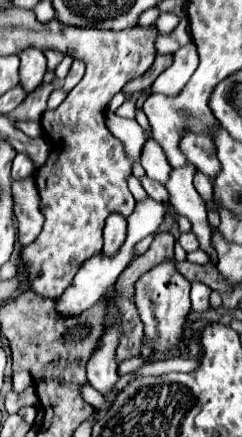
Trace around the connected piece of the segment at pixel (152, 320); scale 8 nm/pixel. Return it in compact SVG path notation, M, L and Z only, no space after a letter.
M164 260L136 282L136 306L152 342L154 356L162 358L174 350L176 342L180 340L182 324L190 312L190 282L178 272L172 260Z

